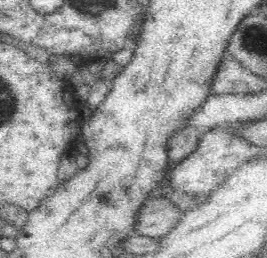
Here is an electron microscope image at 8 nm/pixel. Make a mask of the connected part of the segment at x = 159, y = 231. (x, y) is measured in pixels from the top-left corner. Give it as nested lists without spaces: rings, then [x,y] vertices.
[[[169,196],[148,198],[136,214],[135,228],[128,236],[164,237],[177,224],[183,213]]]

